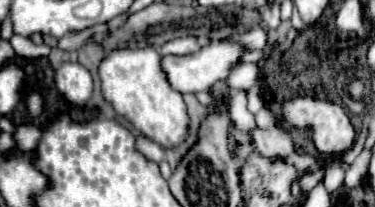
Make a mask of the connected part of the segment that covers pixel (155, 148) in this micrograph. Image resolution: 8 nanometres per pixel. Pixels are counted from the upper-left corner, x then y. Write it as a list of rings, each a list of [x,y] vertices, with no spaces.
[[[136,137],[136,149],[142,151],[148,159],[152,159],[156,163],[164,161],[164,149],[158,143],[154,143],[154,141],[146,139],[146,137]]]

